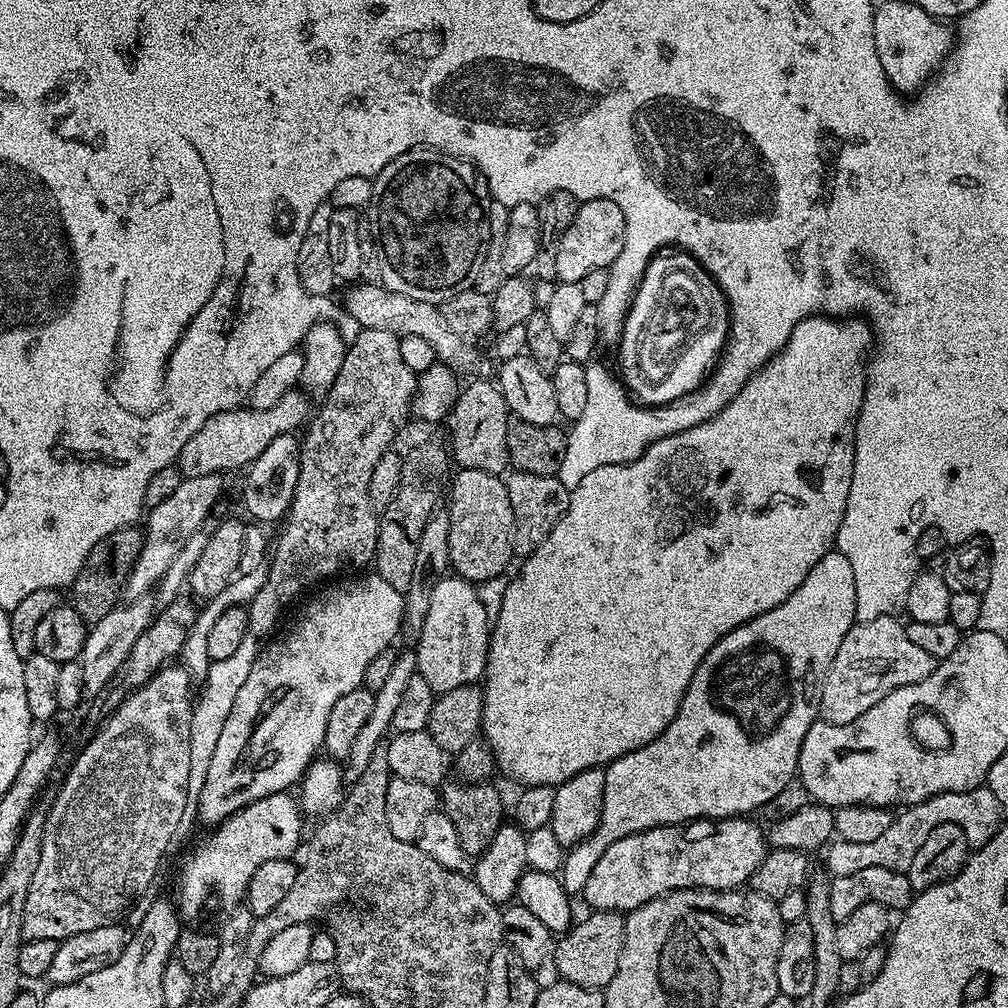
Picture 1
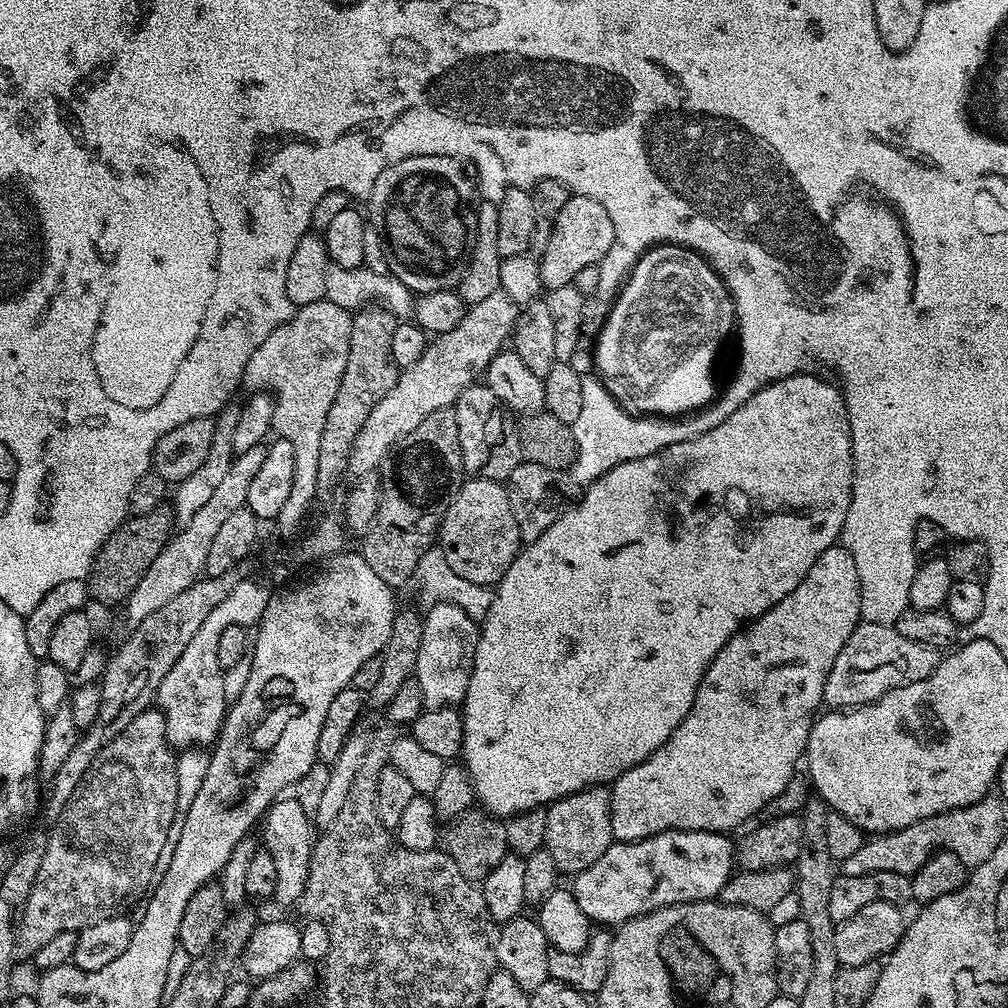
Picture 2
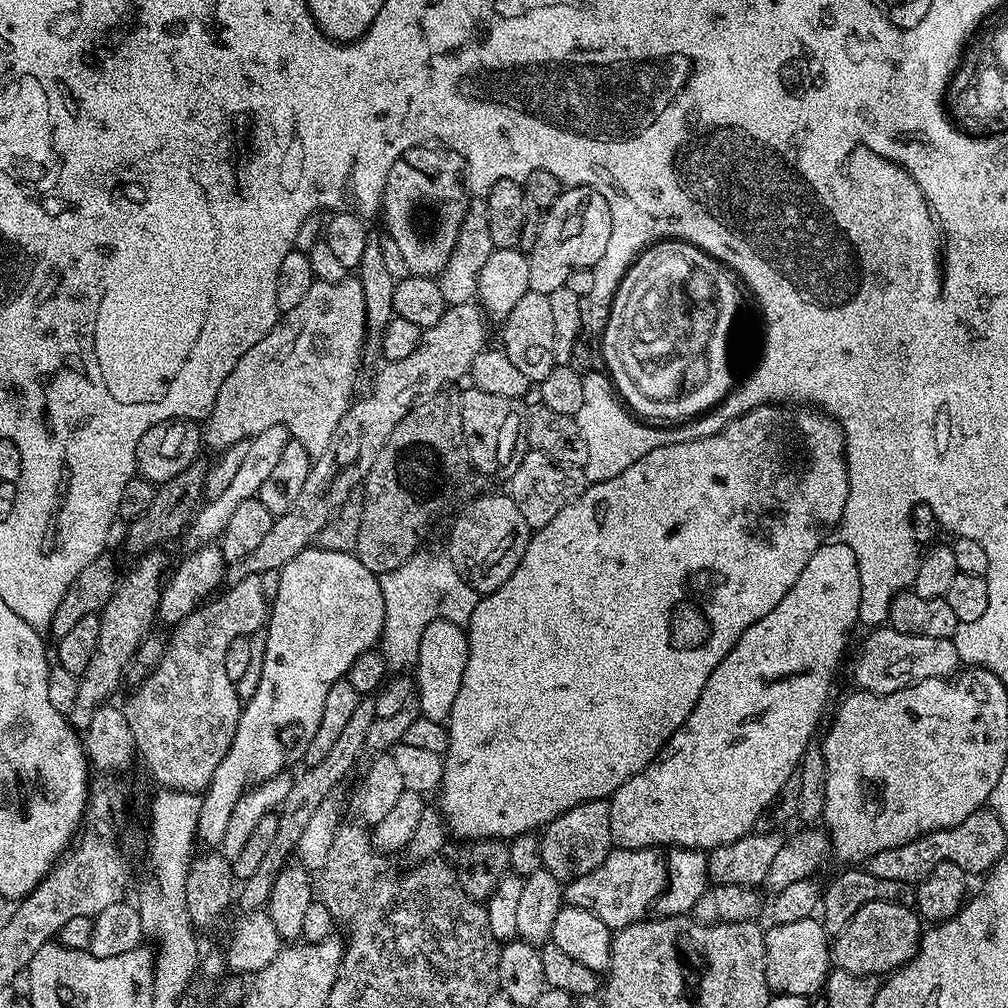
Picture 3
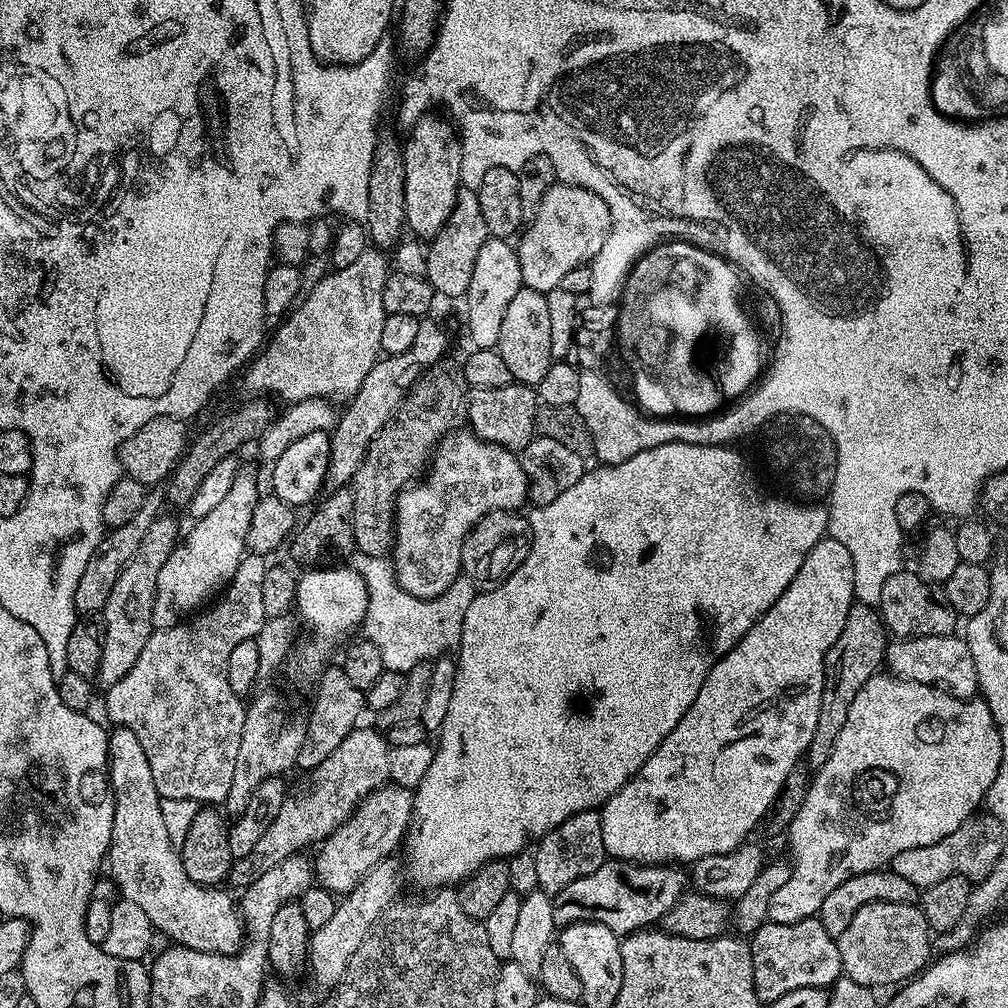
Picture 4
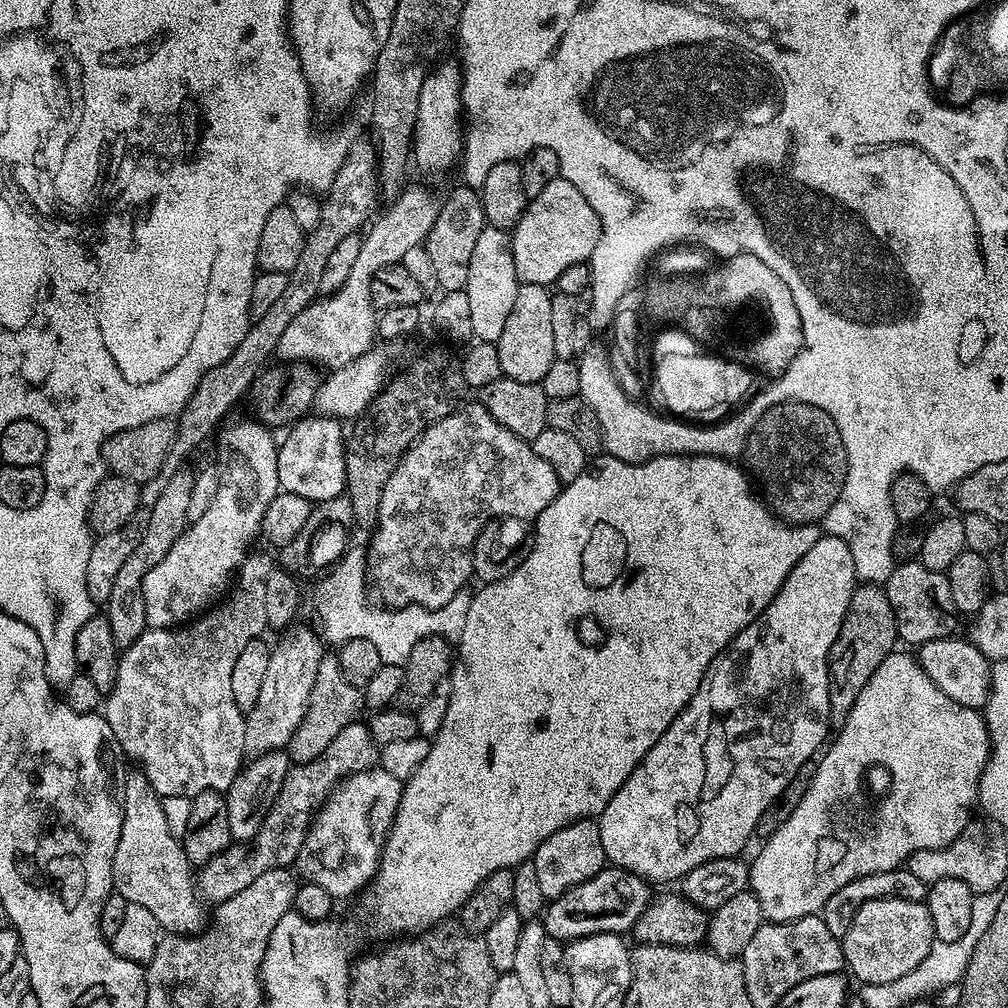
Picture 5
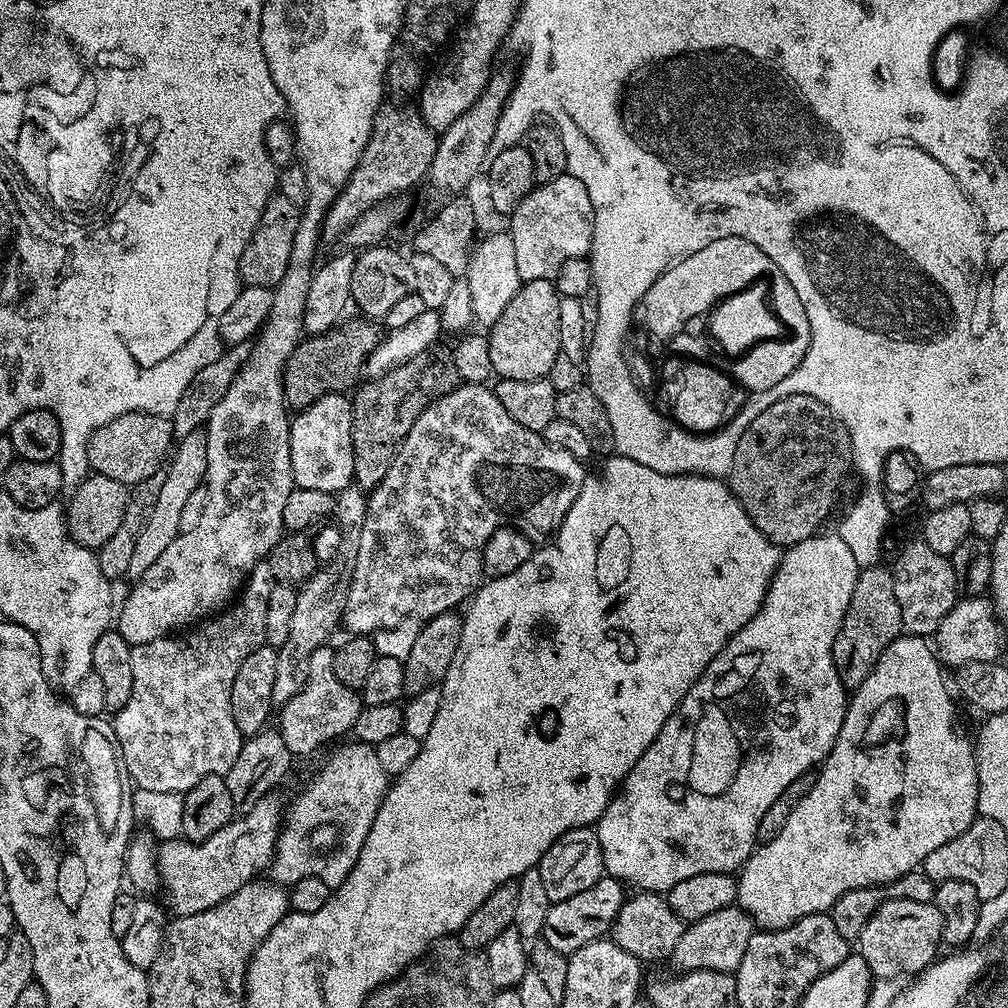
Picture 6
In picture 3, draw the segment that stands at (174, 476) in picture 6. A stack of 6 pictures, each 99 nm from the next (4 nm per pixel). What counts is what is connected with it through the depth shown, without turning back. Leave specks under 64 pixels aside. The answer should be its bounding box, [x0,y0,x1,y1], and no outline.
[70,550,168,730]

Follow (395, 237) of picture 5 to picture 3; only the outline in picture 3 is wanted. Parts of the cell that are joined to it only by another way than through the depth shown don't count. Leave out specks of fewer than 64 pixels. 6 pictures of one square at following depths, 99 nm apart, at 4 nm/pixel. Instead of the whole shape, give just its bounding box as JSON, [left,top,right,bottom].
[203,278,367,456]

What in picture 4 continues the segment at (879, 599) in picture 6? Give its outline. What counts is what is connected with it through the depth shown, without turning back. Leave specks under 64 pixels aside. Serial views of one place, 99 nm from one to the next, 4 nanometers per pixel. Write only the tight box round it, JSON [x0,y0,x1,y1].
[806,603,890,769]

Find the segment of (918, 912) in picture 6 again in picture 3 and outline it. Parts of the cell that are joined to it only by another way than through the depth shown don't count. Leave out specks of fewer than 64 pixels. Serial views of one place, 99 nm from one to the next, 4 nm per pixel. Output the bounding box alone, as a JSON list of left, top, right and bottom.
[831,900,922,978]

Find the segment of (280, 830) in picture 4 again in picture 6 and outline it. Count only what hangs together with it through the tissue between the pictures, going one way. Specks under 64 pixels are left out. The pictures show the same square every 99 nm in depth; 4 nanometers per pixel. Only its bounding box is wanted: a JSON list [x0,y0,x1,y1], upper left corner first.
[156,794,285,916]

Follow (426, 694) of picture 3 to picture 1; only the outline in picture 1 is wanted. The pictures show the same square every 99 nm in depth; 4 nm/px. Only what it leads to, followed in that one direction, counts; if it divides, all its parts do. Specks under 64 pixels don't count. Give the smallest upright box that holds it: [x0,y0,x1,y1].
[414,574,490,694]

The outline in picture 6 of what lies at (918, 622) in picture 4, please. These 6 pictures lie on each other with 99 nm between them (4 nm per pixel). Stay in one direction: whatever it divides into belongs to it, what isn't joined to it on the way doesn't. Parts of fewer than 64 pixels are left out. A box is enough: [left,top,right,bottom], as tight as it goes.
[890,538,958,637]

